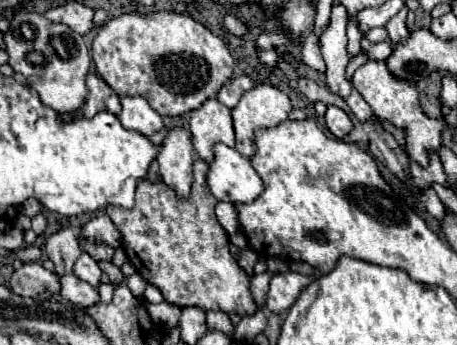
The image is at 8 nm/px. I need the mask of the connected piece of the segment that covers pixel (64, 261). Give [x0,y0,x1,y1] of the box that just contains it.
[46,228,82,274]

